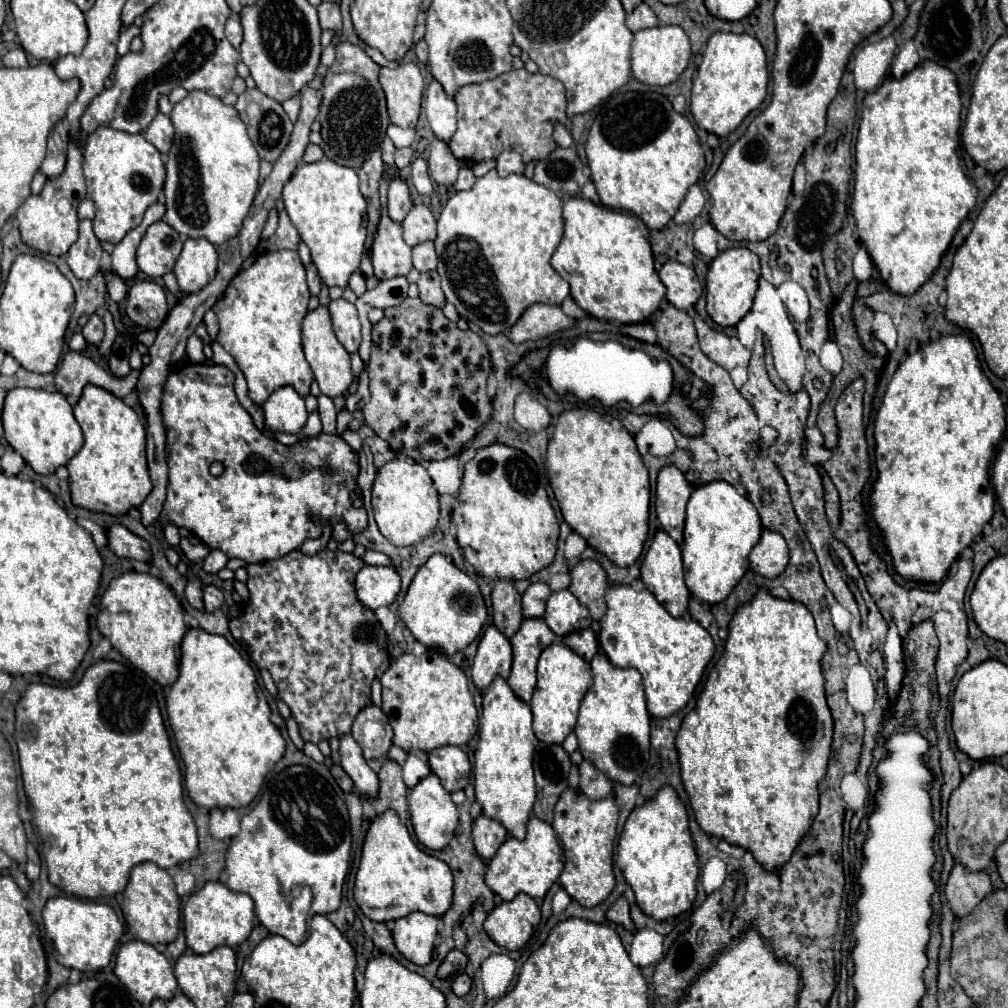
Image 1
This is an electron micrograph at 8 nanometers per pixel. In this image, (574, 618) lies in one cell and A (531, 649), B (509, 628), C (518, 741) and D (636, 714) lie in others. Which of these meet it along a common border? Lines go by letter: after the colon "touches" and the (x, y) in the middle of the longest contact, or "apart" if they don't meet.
A: touches (550, 628)
B: apart
C: apart
D: apart

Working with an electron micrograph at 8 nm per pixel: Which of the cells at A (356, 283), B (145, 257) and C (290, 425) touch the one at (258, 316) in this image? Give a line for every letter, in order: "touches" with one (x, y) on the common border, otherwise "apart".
A: apart
B: apart
C: touches (281, 387)

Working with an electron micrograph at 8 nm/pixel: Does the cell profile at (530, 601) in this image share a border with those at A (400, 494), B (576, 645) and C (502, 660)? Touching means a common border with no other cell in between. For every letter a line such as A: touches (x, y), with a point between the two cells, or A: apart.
A: apart
B: apart
C: apart

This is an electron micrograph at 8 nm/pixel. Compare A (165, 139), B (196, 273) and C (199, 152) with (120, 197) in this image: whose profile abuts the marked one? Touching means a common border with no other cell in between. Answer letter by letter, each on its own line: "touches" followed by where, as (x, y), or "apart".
A: touches (152, 145)
B: apart
C: touches (165, 175)

